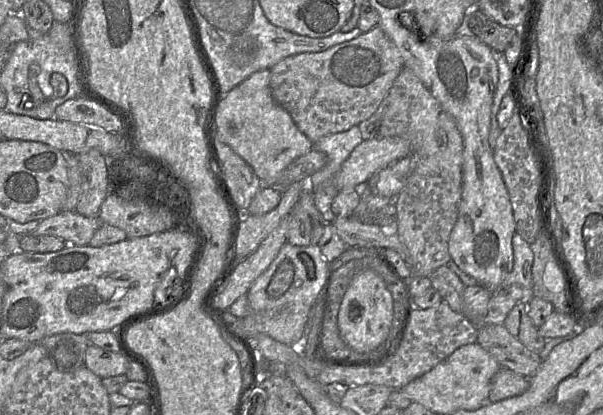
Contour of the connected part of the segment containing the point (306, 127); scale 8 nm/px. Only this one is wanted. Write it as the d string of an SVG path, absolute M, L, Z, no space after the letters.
M377 26L356 39L325 51L304 52L285 58L270 69L270 89L274 100L289 112L297 127L315 143L323 136L347 131L371 117L403 68L398 49Z

